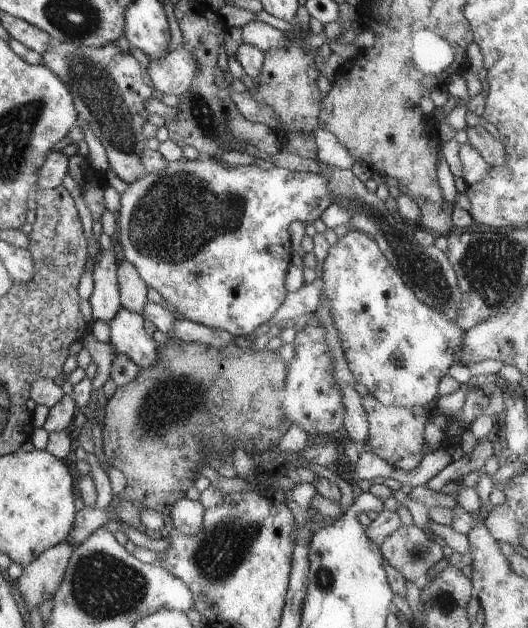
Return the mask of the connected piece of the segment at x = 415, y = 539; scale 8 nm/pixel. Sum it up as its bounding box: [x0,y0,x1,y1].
[380,525,443,583]

